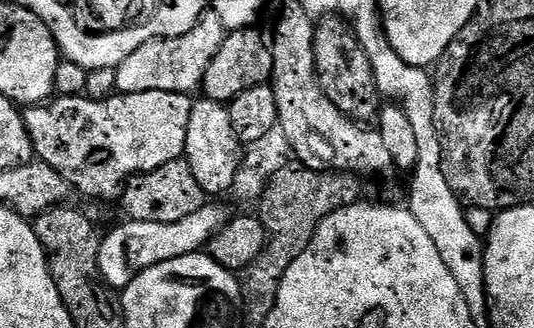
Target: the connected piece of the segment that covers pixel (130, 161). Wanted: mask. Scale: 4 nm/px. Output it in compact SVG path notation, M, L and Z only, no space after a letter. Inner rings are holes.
M143 90L112 95L106 100L88 100L85 94L57 96L44 104L26 107L23 112L36 159L58 172L74 193L82 192L93 200L116 201L130 176L182 159L187 142L187 122L191 122L194 97L190 93Z

